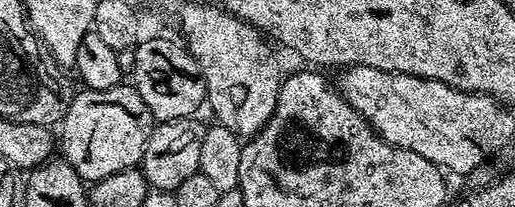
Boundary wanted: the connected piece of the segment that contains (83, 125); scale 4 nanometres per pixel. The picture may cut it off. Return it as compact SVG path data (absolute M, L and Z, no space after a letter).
M121 84L105 90L81 91L73 93L70 108L58 126L58 150L64 153L63 161L69 162L88 184L114 176L114 172L139 167L144 161L154 119L135 86Z

